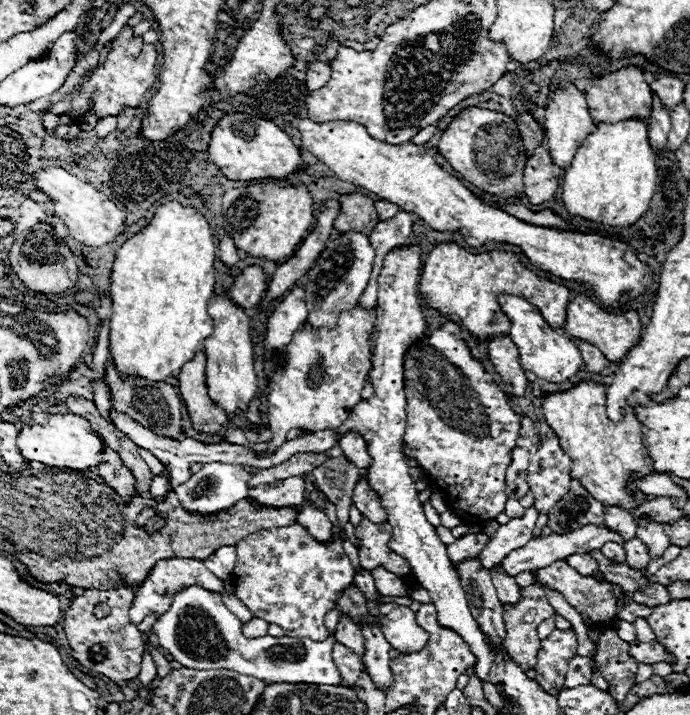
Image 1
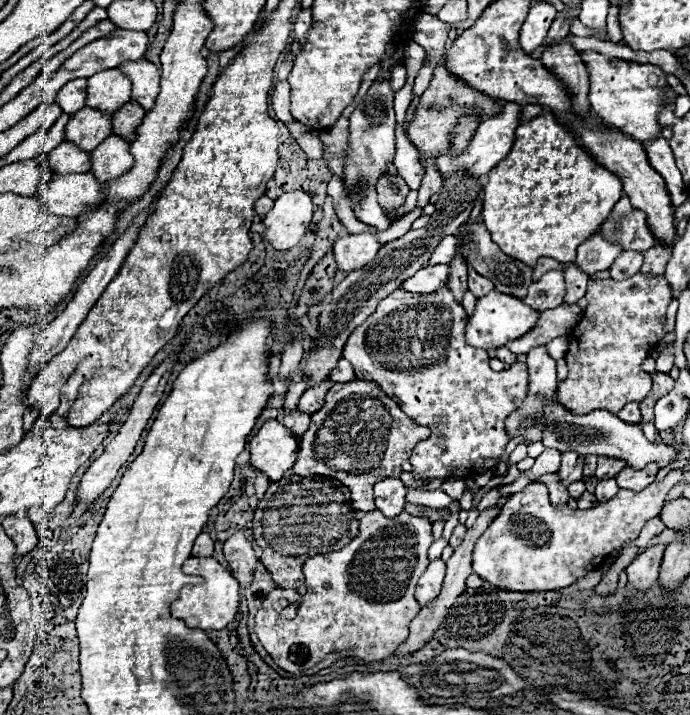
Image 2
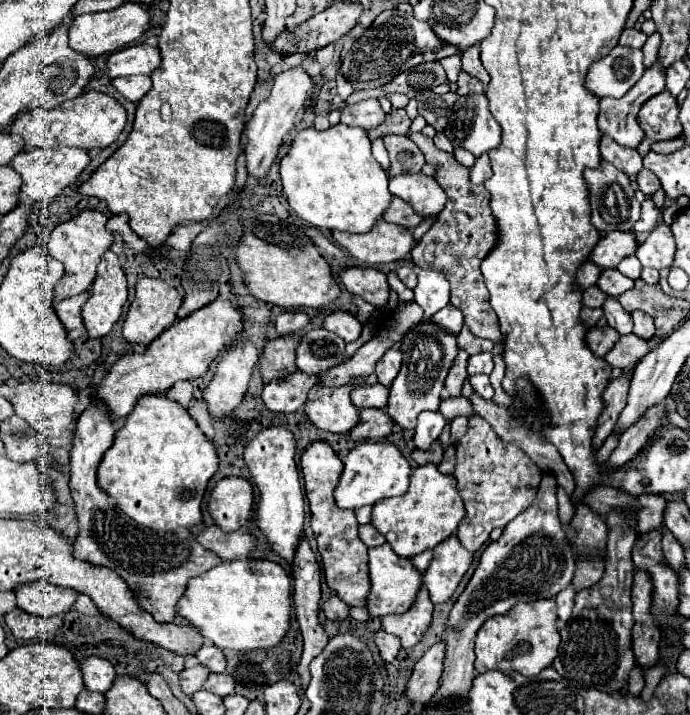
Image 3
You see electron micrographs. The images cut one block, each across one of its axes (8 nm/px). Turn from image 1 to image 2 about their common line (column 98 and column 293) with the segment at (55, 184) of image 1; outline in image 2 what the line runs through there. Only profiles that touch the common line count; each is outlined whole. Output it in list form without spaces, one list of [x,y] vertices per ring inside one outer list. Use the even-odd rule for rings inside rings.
[[[288,192],[274,200],[272,210],[262,218],[266,226],[262,238],[272,244],[272,248],[284,252],[294,248],[306,234],[312,220],[312,200],[306,192]]]

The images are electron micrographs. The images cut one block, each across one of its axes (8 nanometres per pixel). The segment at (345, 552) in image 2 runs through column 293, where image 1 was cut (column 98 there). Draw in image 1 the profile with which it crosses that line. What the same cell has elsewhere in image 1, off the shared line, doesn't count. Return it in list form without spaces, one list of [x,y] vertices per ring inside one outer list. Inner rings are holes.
[[[120,586],[116,590],[86,590],[82,596],[76,596],[70,608],[64,612],[64,630],[70,642],[70,648],[76,654],[76,660],[92,668],[110,680],[132,680],[140,672],[144,644],[140,638],[140,630],[128,620],[128,608],[134,600],[134,590],[128,586]],[[98,604],[108,606],[108,616],[96,618],[94,608]]]

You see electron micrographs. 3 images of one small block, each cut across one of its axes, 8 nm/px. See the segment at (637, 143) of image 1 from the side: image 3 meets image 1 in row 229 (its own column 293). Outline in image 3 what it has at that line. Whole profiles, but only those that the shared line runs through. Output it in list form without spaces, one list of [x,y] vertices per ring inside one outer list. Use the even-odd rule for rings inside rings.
[[[246,558],[246,560],[236,560],[236,562],[224,562],[218,564],[216,568],[204,572],[202,576],[196,576],[188,582],[186,594],[178,602],[178,614],[186,618],[192,626],[196,626],[204,638],[208,638],[212,644],[224,650],[268,650],[278,646],[284,636],[290,630],[292,622],[292,612],[294,612],[294,602],[292,602],[292,578],[290,574],[272,560],[262,560],[262,558]]]

